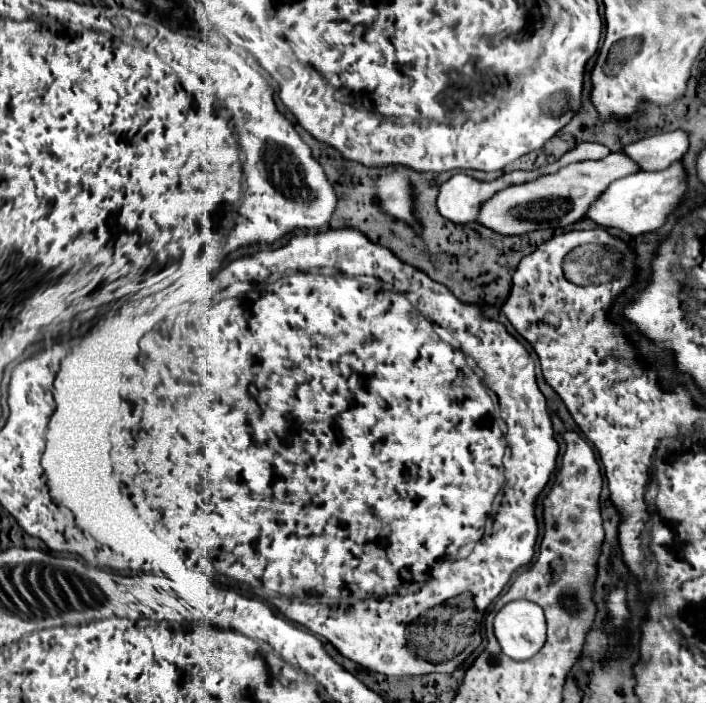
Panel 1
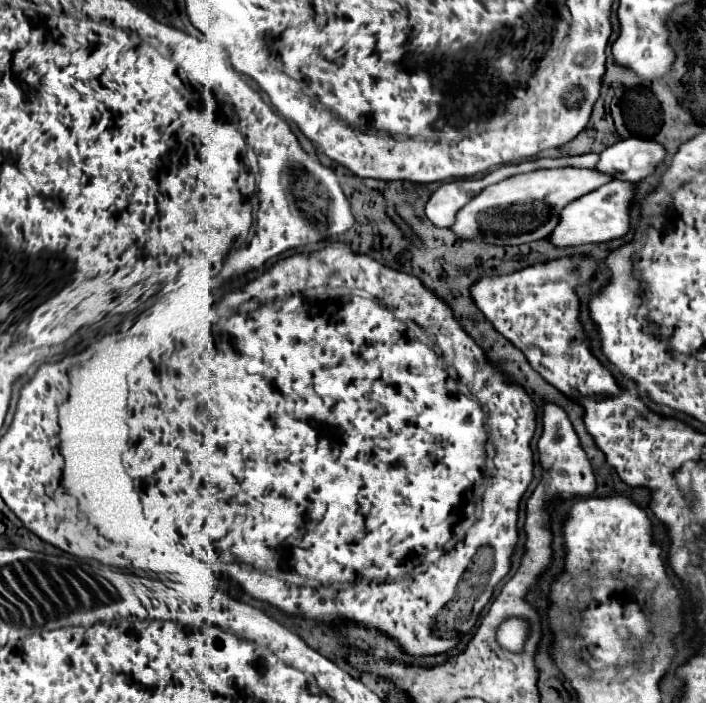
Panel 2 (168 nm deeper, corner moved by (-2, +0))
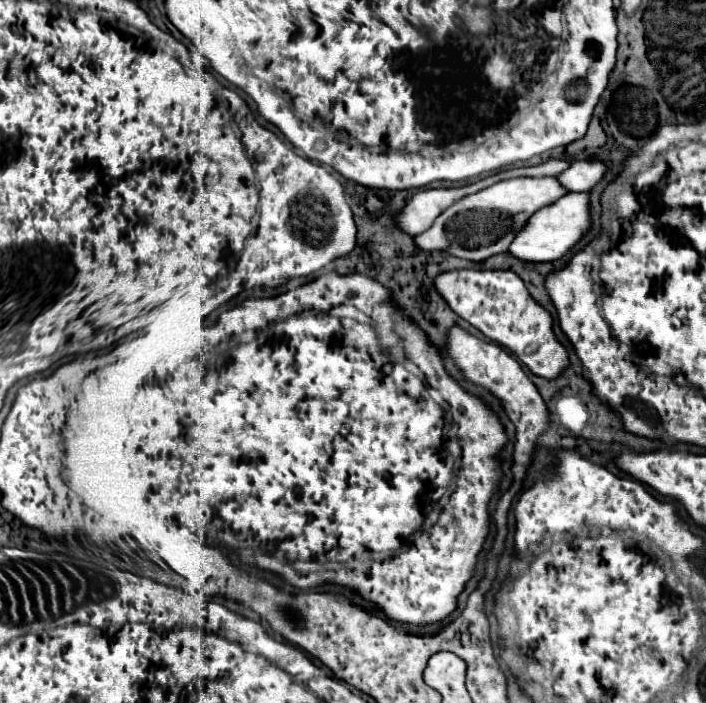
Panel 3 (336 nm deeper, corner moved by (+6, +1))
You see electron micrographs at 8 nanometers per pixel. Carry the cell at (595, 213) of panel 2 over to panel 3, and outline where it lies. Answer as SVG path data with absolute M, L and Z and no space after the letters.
M587 191L581 193L567 193L559 201L539 209L535 217L523 227L523 233L515 237L511 243L509 251L513 257L523 259L523 261L557 261L565 253L569 253L581 239L583 235L591 229L591 211L589 211L591 195Z

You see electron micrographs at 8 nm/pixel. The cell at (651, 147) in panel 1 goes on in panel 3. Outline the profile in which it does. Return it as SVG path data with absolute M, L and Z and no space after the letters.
M599 159L593 161L575 161L563 175L559 175L559 183L567 191L589 191L593 189L607 173L607 165Z

